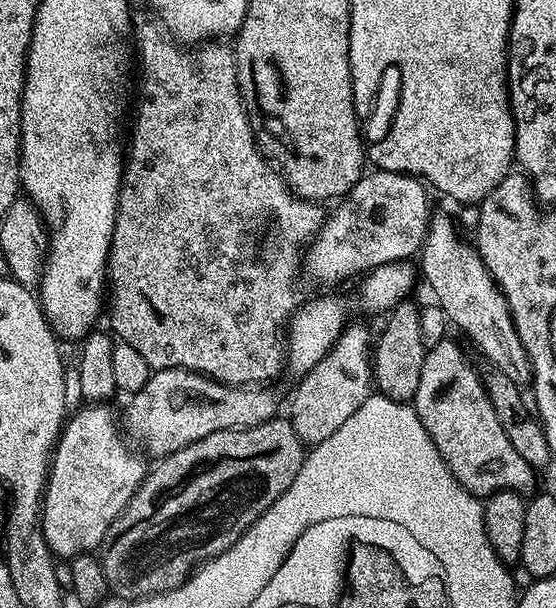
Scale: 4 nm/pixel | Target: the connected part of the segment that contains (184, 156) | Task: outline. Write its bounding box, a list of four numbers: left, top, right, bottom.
[106,21,328,386]

